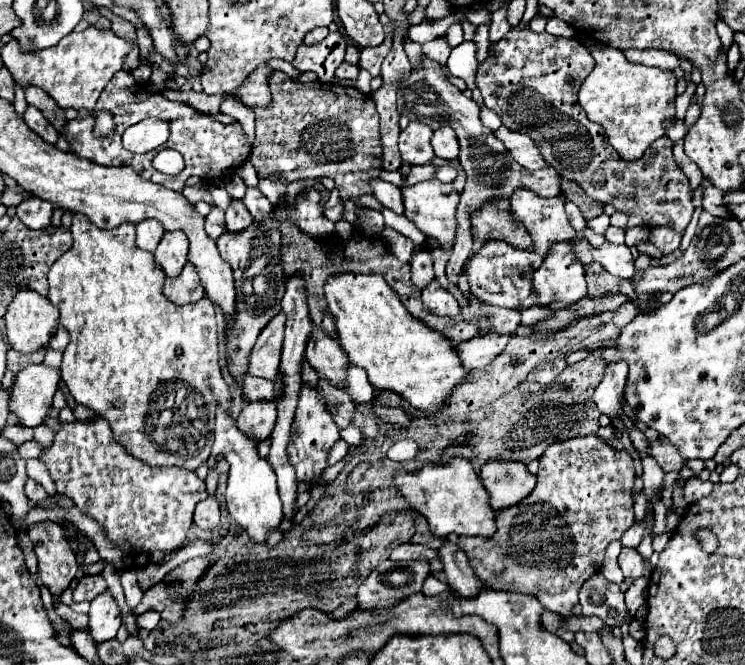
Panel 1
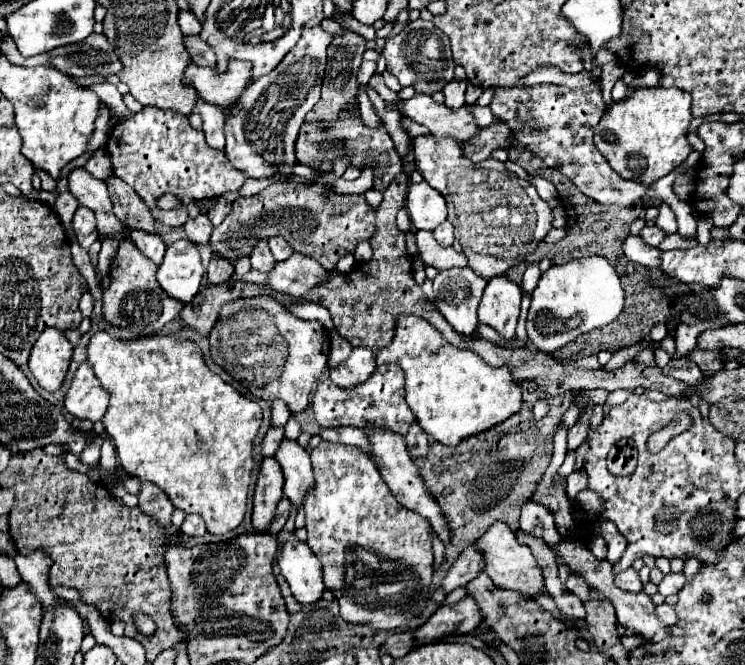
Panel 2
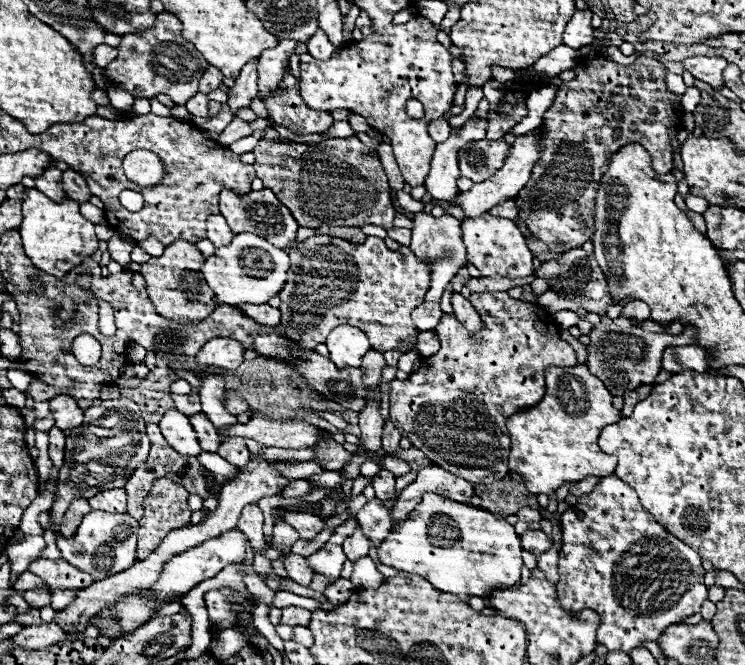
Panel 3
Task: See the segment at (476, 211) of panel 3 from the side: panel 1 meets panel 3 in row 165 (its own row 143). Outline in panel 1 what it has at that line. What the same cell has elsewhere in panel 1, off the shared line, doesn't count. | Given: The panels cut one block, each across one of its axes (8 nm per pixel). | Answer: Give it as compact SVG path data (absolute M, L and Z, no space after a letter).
M500 126L496 132L496 138L504 142L504 146L508 148L508 152L514 156L514 160L528 168L528 170L540 170L548 164L544 164L544 158L540 156L540 150L536 148L536 144L530 140L528 134L520 134L520 132L512 132L506 126Z

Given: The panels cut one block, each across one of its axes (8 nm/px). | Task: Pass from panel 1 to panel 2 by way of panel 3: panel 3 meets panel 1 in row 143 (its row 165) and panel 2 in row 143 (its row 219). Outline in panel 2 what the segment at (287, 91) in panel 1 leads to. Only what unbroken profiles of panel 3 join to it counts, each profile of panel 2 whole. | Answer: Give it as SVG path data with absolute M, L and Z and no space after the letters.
M356 104L346 106L334 122L304 122L296 140L296 160L308 168L318 170L322 164L334 166L340 160L346 160L350 166L360 170L372 168L374 172L374 190L384 192L384 188L400 174L402 158L394 148L394 142L384 126L368 128L362 122Z

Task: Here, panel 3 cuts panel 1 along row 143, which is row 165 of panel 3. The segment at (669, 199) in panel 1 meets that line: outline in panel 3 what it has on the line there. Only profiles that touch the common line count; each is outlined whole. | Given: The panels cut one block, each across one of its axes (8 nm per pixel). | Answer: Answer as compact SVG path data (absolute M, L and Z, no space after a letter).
M638 56L632 66L598 58L598 66L580 62L572 70L576 78L558 86L554 102L542 118L542 152L528 184L516 196L518 218L526 228L540 242L562 248L562 252L592 238L596 188L612 152L628 140L640 140L652 154L656 172L670 172L670 128L680 126L684 114L680 98L664 84L662 62L650 56Z

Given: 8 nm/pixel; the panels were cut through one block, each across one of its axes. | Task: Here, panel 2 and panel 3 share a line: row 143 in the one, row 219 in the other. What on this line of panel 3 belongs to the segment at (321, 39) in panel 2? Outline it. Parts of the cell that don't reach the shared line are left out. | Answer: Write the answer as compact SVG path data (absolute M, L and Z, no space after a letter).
M262 188L262 190L252 190L244 196L232 192L232 190L222 190L220 192L220 212L222 216L228 220L232 232L252 232L256 236L266 238L270 244L276 244L278 248L286 248L298 232L298 224L294 220L294 216L290 214L290 210L274 196L274 192L270 188Z

